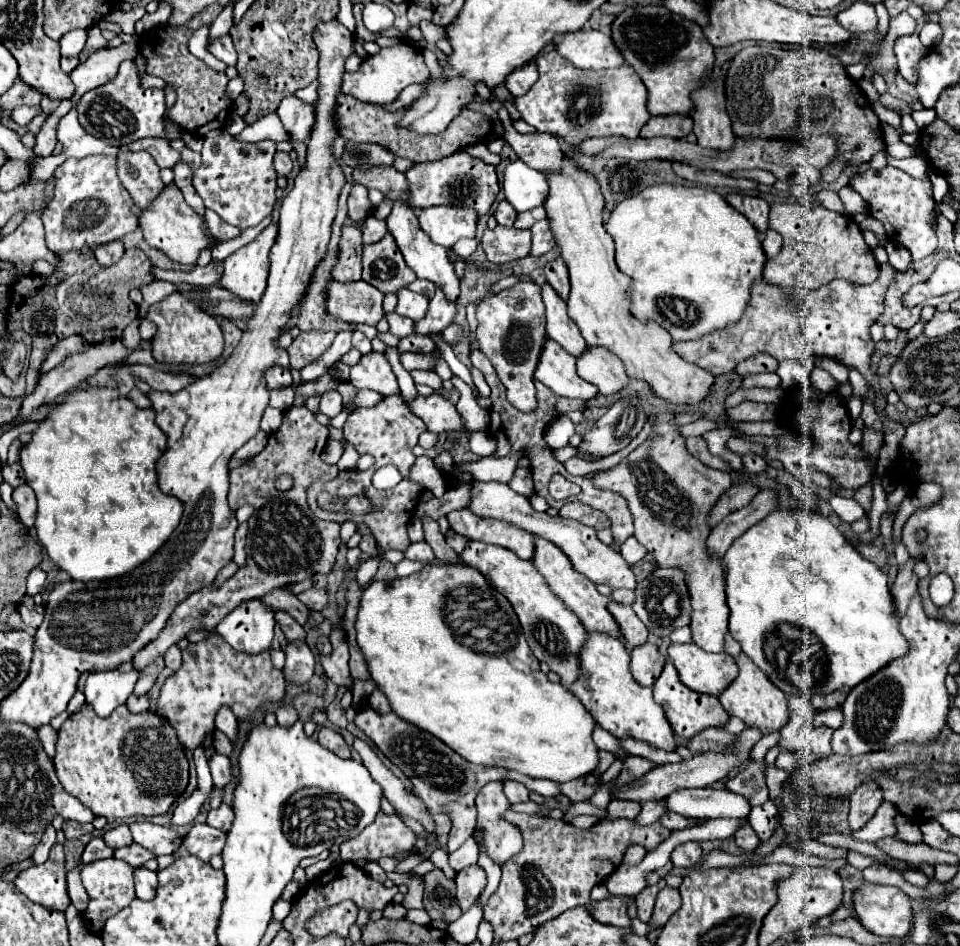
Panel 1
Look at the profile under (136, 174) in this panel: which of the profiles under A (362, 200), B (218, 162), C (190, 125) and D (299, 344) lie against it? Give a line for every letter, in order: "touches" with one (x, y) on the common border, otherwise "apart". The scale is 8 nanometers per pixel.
A: apart
B: apart
C: apart
D: apart

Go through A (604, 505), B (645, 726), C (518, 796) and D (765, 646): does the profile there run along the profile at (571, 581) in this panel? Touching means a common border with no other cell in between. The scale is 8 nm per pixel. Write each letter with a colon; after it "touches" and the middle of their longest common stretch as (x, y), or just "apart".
A: apart
B: touches (604, 632)
C: apart
D: apart

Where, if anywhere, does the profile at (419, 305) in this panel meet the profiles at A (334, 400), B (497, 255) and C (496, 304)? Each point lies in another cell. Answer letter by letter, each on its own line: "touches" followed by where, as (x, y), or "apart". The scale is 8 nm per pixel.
A: apart
B: apart
C: apart

